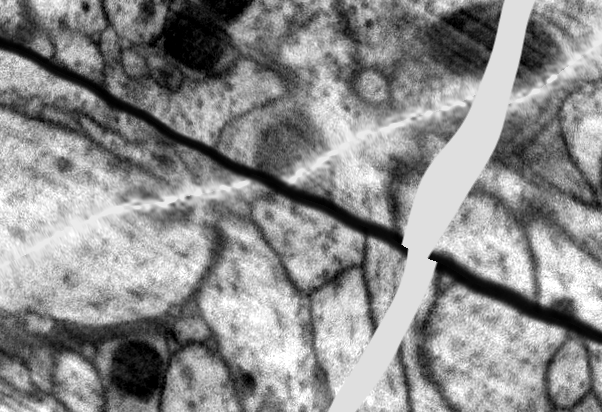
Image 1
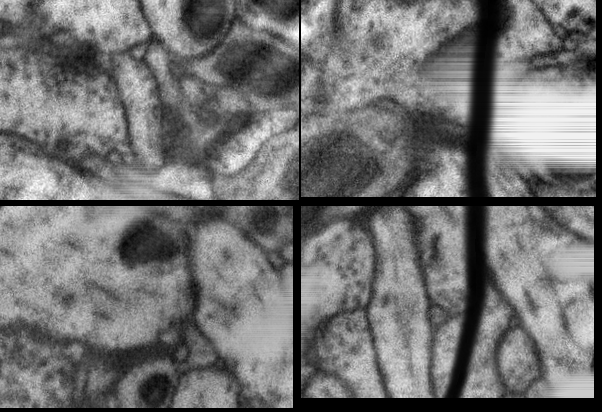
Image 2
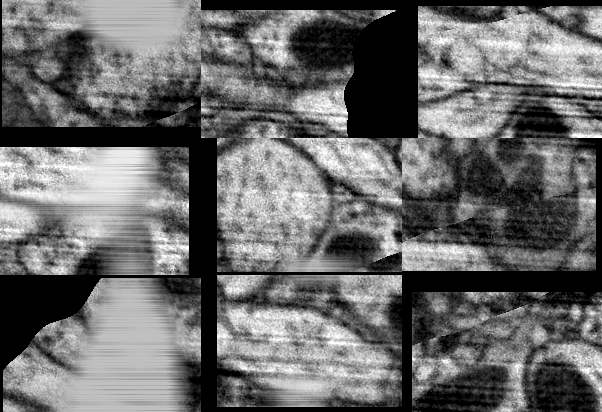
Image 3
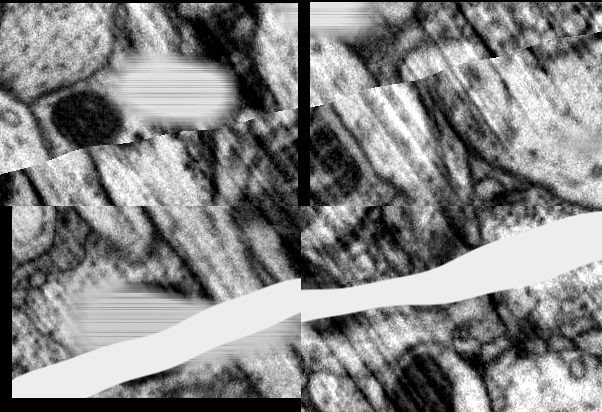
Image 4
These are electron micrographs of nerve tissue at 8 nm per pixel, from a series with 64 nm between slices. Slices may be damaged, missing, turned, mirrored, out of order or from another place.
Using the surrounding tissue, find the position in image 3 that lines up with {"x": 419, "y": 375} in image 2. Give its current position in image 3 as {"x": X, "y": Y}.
{"x": 313, "y": 142}

